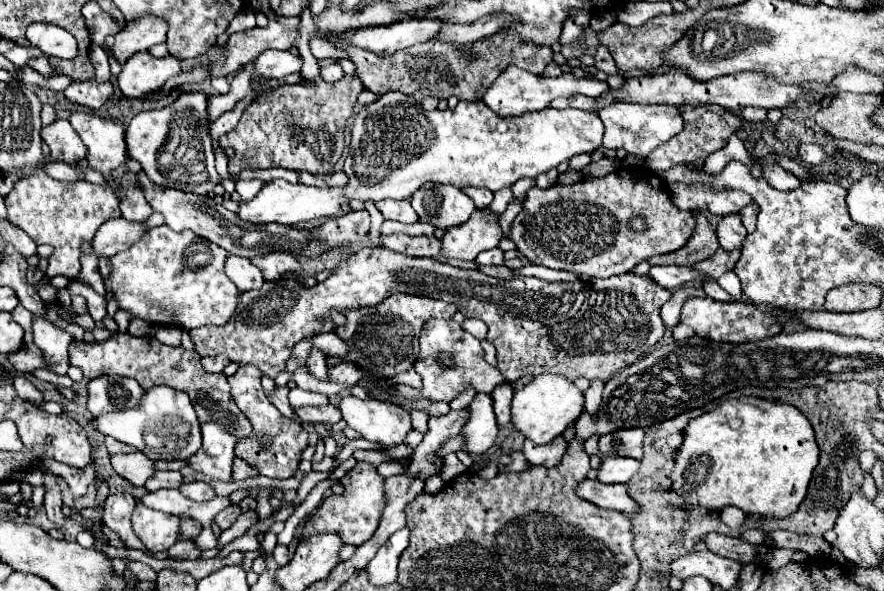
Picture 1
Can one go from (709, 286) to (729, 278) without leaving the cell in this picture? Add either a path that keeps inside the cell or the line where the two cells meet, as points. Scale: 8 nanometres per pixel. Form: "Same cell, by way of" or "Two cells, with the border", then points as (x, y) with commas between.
Two cells, with the border (717, 280), (717, 282), (722, 286), (722, 289), (724, 289), (726, 293), (729, 293), (730, 297), (733, 298), (733, 300)

